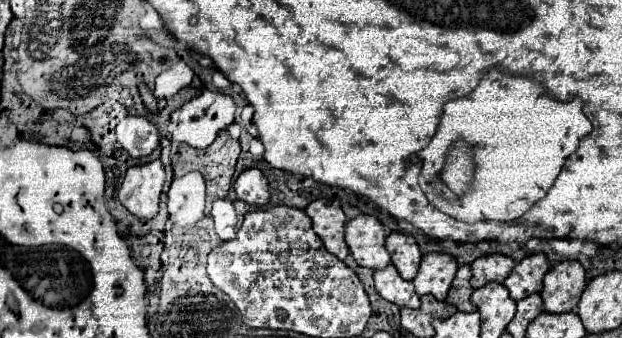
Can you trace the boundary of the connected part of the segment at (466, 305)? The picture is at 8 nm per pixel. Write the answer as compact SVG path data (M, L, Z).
M463 265L459 267L457 275L455 275L455 281L449 289L449 295L447 295L447 303L453 303L457 305L459 311L475 311L477 307L471 303L471 293L473 293L473 287L469 285L469 279L471 279L471 267L469 265Z

